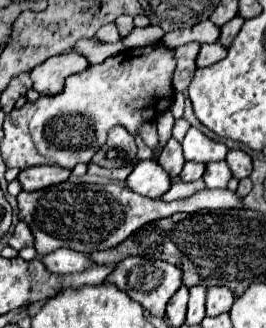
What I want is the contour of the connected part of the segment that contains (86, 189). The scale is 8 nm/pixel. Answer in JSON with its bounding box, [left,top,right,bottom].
[17,182,245,254]

